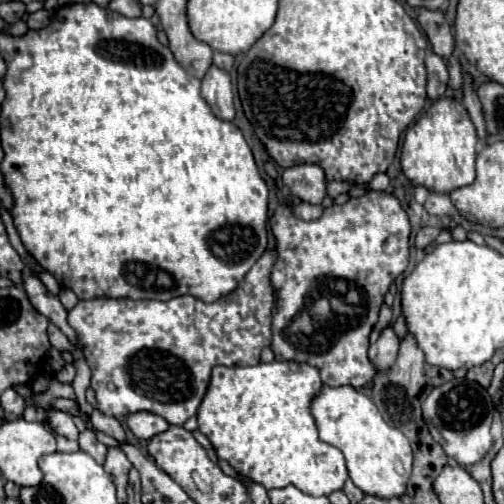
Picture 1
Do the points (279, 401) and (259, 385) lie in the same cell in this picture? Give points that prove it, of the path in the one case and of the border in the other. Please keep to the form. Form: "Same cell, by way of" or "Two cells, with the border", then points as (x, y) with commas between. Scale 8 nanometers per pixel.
Same cell, by way of (271, 390)

